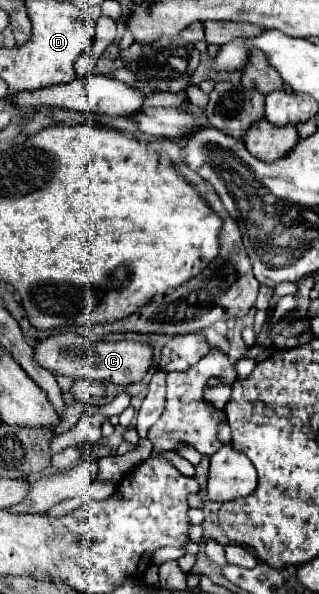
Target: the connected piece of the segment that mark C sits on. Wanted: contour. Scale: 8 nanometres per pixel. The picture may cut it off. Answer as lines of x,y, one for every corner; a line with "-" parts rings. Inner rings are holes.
70,331
58,333
54,337
40,341
34,347
34,351
36,351
34,357
40,361
40,365
50,369
52,373
68,375
72,379
80,379
80,377
82,379
96,379
102,383
118,385
118,387
128,387
128,385
142,381
146,371
154,363
150,343
126,341
126,339
124,341
102,341
100,337
90,339
86,335
78,335
78,333
70,333

